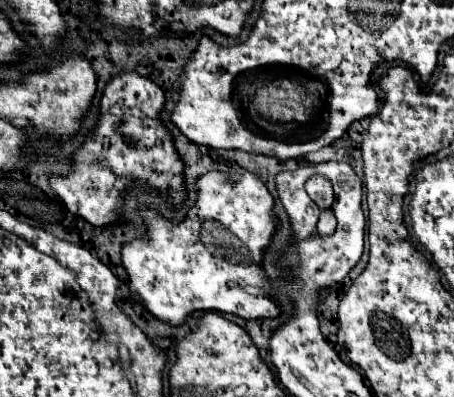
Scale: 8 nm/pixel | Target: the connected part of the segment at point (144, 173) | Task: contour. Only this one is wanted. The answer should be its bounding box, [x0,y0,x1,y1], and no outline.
[49,71,185,227]

